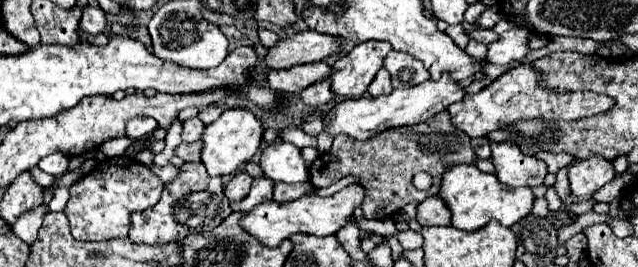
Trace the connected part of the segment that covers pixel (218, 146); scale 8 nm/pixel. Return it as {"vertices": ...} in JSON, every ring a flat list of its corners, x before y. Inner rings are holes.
{"vertices":[[235,107,227,109,215,123,207,125,203,131,203,165,211,175,231,175,239,165,251,161,263,141,263,123,253,111]]}

